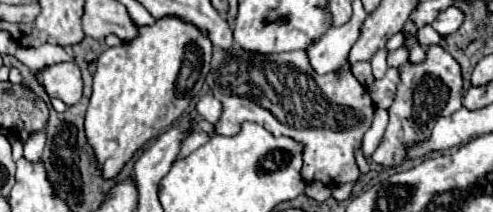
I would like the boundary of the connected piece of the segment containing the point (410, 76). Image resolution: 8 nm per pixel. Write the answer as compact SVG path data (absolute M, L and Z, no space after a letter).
M439 44L427 46L427 58L421 64L407 62L399 66L399 86L397 96L391 104L389 112L389 124L387 130L373 152L373 160L381 166L399 166L405 160L405 146L409 142L417 142L427 138L431 132L431 126L435 124L435 118L451 116L457 112L463 104L463 80L461 80L461 68L457 60Z

